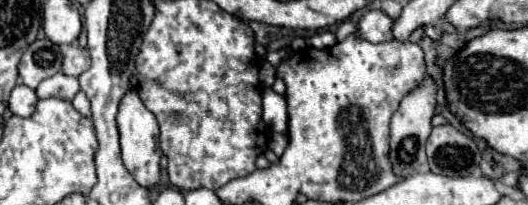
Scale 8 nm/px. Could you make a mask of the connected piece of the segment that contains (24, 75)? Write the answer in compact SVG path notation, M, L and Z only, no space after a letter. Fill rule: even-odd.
M47 37L37 39L27 47L27 51L21 57L19 77L27 87L37 89L37 85L43 79L61 71L61 61L63 61L63 55L59 45L55 45Z

